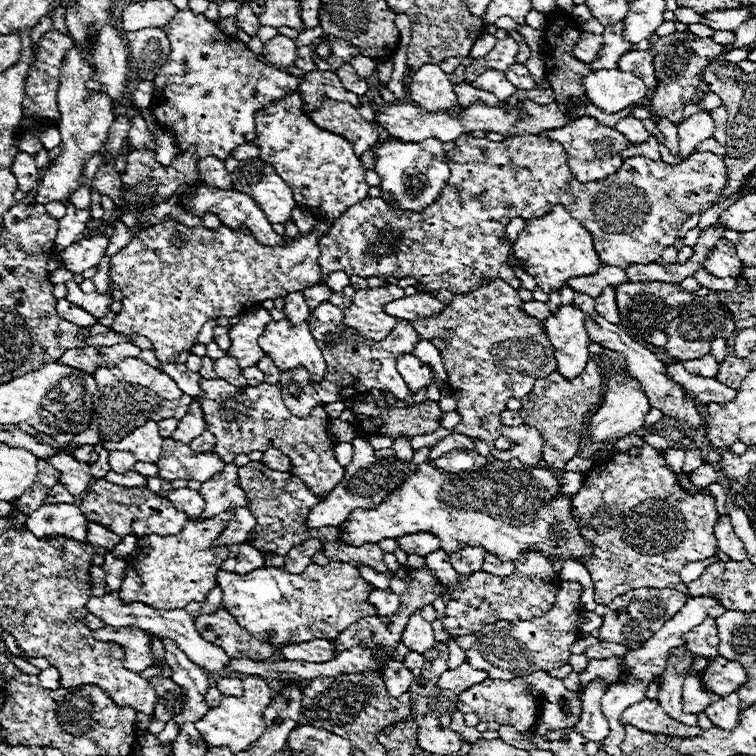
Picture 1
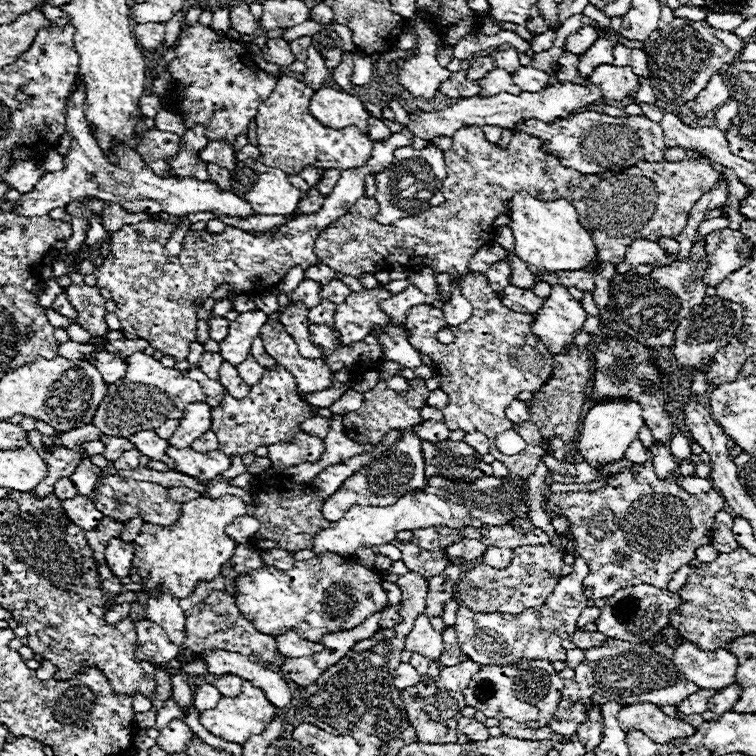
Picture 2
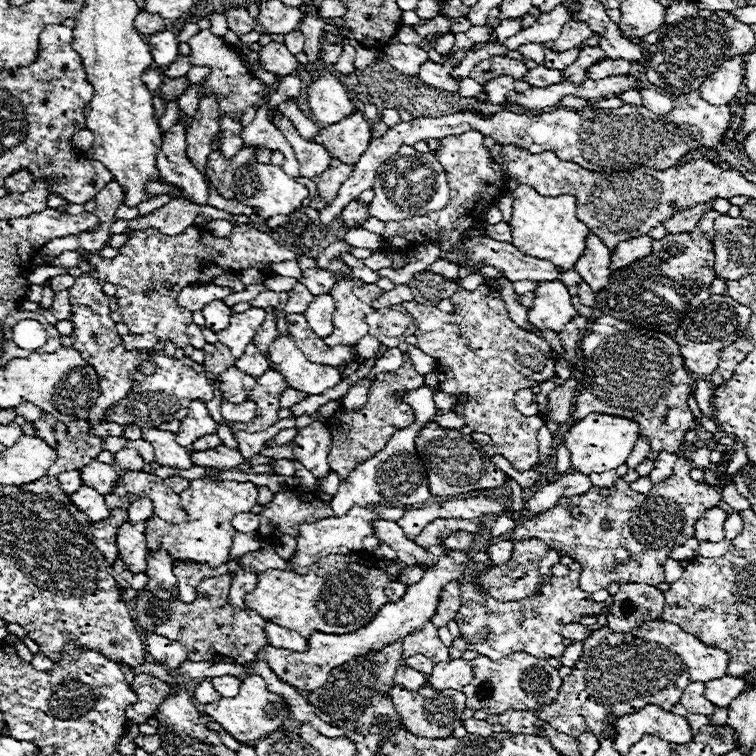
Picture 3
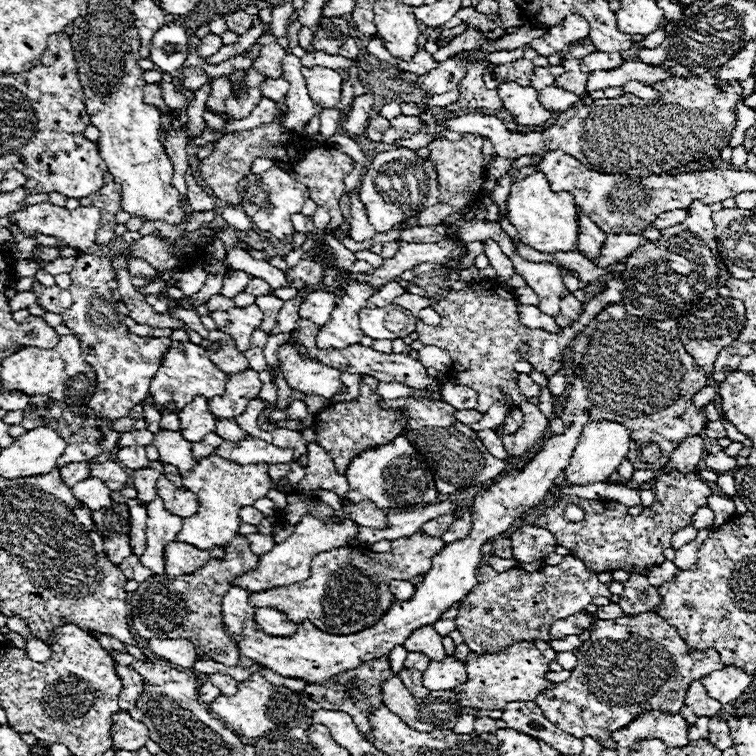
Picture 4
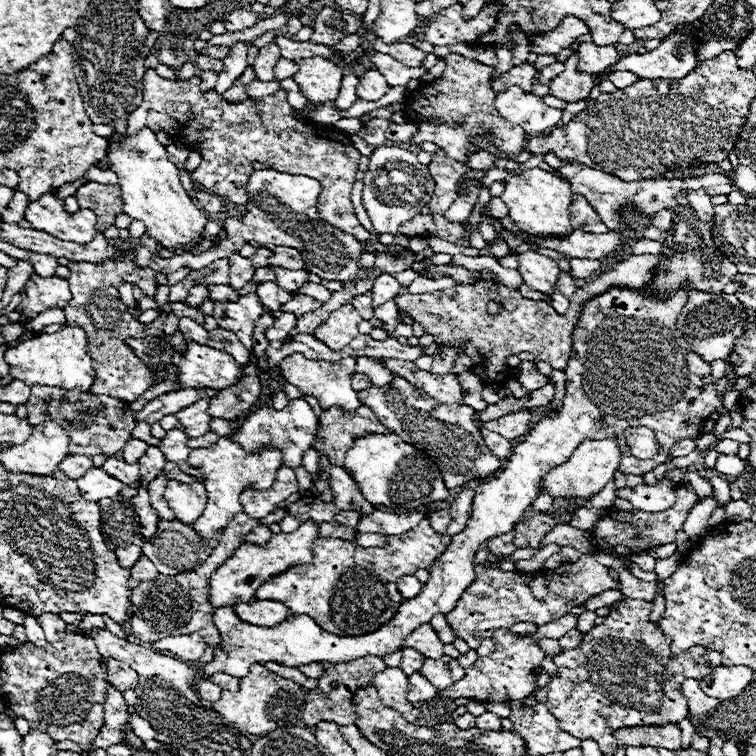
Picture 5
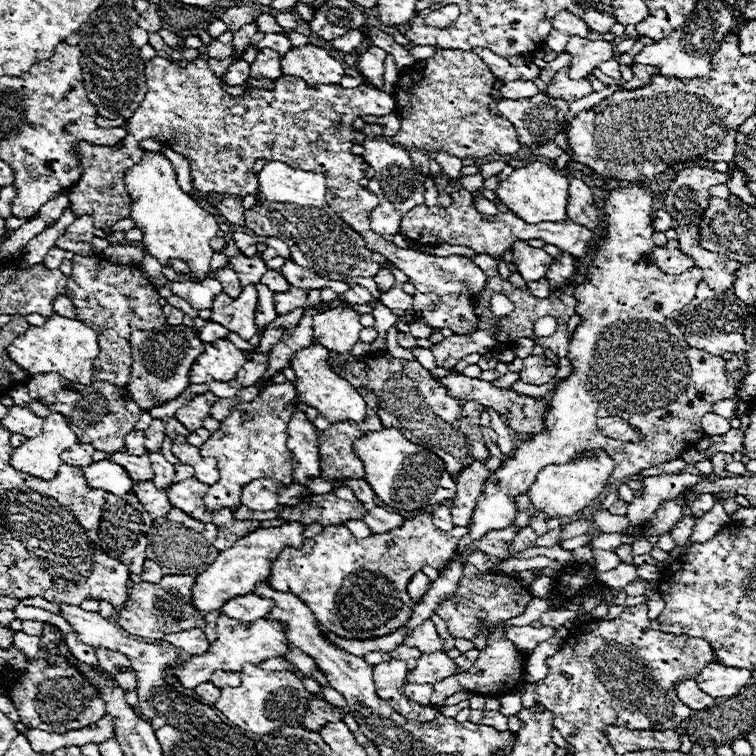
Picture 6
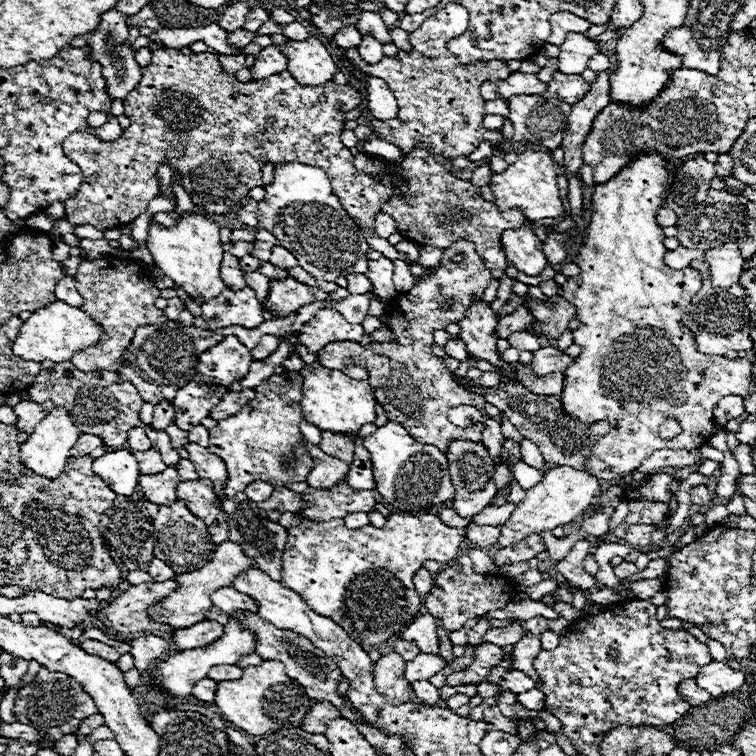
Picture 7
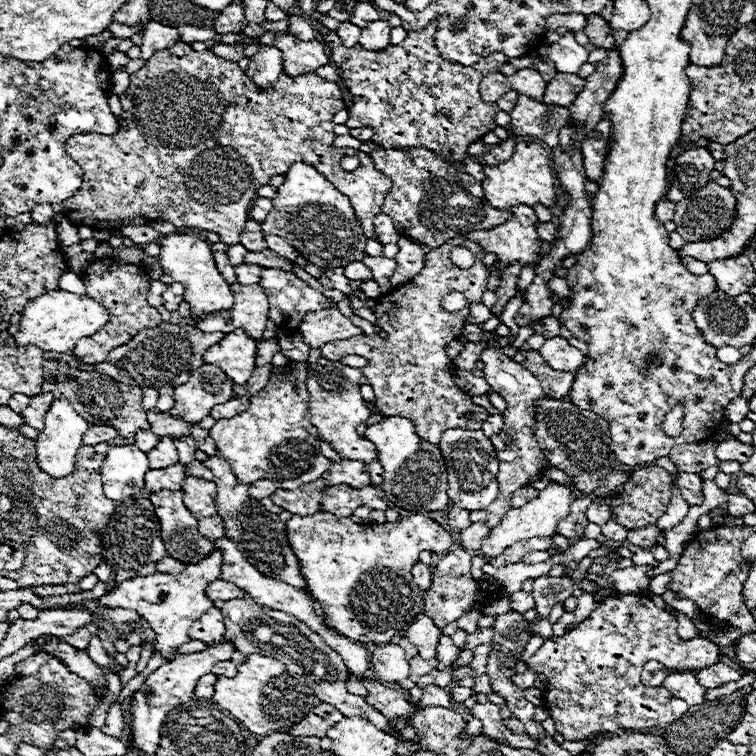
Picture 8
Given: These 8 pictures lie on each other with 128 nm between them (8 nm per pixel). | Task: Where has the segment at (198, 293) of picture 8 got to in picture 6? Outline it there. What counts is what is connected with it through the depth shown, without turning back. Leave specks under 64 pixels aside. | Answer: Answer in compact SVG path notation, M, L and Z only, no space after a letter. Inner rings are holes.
M146 152L144 160L126 172L126 188L134 200L130 218L134 226L144 232L142 242L146 250L162 266L168 266L170 260L188 262L190 268L182 274L190 274L192 282L210 278L210 260L216 254L210 246L210 240L220 230L218 220L180 190L172 164L158 152Z

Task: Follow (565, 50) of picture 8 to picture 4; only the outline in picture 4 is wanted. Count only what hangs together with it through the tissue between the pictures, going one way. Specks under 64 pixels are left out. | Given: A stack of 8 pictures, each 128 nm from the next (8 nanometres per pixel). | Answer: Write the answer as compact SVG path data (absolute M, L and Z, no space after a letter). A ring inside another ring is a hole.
M594 50L594 52L590 52L588 56L584 56L584 58L580 60L580 68L582 68L582 72L590 74L590 72L596 72L596 70L618 68L622 62L624 62L624 60L622 60L620 52L612 52L612 54L608 54L608 52Z

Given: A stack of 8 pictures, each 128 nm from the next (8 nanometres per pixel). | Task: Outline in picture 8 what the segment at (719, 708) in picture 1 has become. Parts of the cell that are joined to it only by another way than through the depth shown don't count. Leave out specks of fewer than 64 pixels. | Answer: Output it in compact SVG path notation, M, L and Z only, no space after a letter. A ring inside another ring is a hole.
M716 662L716 664L708 666L708 668L702 668L702 670L696 674L696 678L700 680L700 684L702 684L704 688L716 688L716 686L722 686L722 684L726 684L726 682L740 680L740 676L742 676L742 674L740 674L738 670L726 666L724 662Z

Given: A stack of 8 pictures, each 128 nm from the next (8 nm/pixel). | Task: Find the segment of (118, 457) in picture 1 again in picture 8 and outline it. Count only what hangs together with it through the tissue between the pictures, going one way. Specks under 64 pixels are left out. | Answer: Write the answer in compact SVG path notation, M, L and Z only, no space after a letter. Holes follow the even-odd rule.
M140 430L136 432L136 446L144 448L144 452L150 452L160 442L160 436L156 436L152 430Z

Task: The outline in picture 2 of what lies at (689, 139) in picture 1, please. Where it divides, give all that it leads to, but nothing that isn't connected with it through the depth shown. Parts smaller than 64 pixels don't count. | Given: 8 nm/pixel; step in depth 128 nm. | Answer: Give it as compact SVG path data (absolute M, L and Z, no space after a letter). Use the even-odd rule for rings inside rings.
M716 72L708 86L696 96L694 100L694 114L696 116L708 116L714 108L720 108L722 104L726 104L732 98L732 92L724 80L724 76L720 72Z

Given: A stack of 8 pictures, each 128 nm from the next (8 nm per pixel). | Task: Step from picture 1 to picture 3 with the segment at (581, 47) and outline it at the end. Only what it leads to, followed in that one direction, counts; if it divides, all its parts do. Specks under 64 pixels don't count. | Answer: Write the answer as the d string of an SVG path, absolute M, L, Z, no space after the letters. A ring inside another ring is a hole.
M568 20L562 28L562 34L558 40L552 40L548 44L544 44L546 50L554 50L554 52L564 52L568 48L580 46L586 38L592 36L592 30L588 28L588 24L578 22L578 20Z

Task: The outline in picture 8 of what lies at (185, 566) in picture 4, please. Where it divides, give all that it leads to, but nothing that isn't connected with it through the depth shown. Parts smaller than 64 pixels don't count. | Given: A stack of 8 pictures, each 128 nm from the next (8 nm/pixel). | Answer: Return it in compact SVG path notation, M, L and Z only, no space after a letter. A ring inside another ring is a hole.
M162 490L150 494L150 502L154 504L160 520L160 536L168 548L168 556L176 556L176 560L192 564L198 562L198 558L192 558L192 554L210 552L212 542L198 532L198 522L184 506L182 496L182 490Z

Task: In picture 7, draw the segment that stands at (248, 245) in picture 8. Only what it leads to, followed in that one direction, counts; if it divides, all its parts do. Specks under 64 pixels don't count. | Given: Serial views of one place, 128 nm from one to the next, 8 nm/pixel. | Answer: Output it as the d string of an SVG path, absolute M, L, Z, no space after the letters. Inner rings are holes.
M260 228L260 230L256 230L256 240L254 240L252 256L258 258L258 260L266 260L268 262L270 260L270 252L272 252L274 246L276 246L276 238L268 230Z

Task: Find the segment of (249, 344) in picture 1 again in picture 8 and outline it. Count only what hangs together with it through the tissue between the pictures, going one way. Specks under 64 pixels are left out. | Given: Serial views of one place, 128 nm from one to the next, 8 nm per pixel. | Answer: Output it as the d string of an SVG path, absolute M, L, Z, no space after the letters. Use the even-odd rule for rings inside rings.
M232 284L236 304L224 320L222 332L232 332L236 328L246 328L256 340L262 338L268 322L268 296L260 284Z

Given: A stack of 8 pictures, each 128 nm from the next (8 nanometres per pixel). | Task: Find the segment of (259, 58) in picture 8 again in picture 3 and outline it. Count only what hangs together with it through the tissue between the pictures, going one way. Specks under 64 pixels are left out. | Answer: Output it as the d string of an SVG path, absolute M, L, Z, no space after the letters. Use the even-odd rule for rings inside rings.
M270 42L260 50L260 66L276 76L288 76L298 68L298 60L294 54L288 52L284 44Z

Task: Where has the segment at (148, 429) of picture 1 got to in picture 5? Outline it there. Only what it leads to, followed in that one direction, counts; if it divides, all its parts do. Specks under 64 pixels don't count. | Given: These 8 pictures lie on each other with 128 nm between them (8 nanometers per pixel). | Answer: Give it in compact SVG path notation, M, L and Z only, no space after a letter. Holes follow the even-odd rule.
M168 430L166 436L160 440L160 450L164 452L166 460L178 464L184 472L190 472L192 476L200 478L200 470L190 468L190 464L188 464L190 448L186 446L186 440L188 440L188 436L182 430Z

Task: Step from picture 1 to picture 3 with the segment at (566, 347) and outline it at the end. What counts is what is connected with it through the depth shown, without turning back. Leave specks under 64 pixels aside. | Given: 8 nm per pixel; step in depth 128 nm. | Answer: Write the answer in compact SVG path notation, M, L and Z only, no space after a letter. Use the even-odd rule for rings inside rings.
M560 280L540 282L536 288L536 304L528 312L528 320L536 328L552 328L560 332L568 320L576 316L568 288Z

